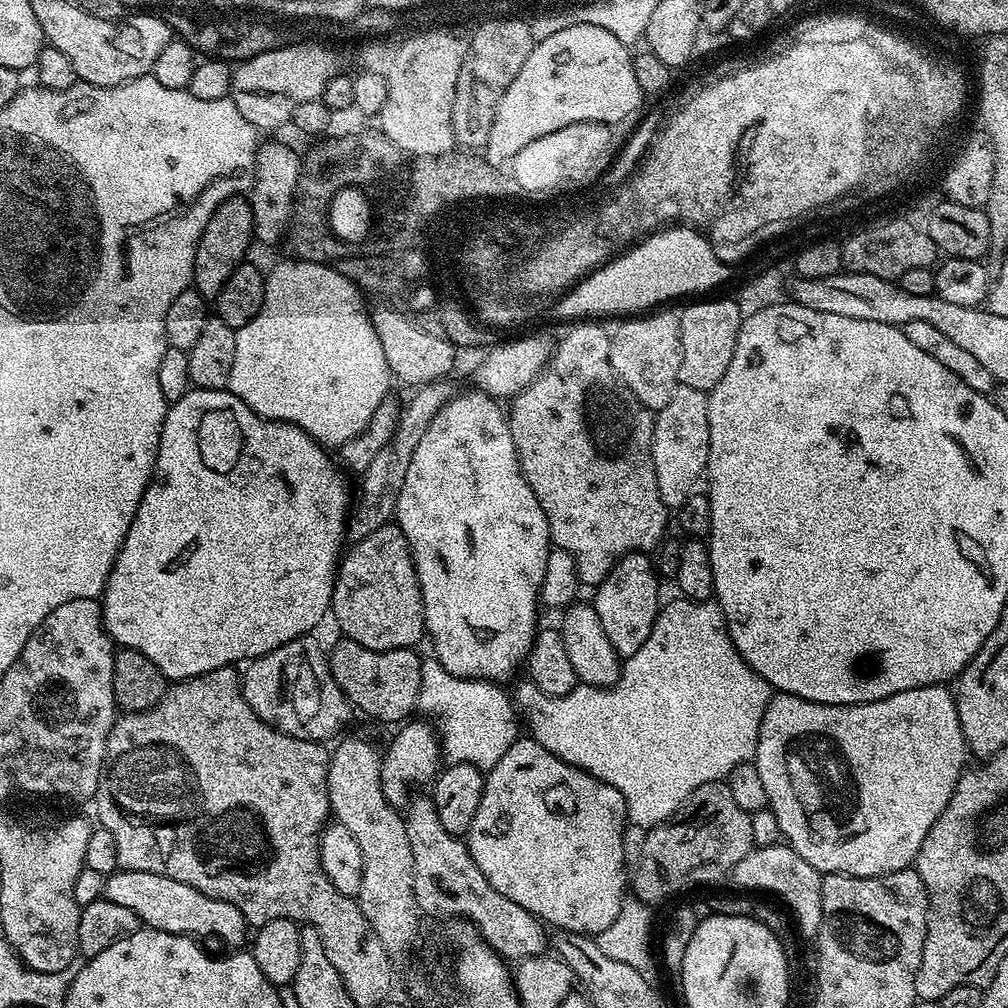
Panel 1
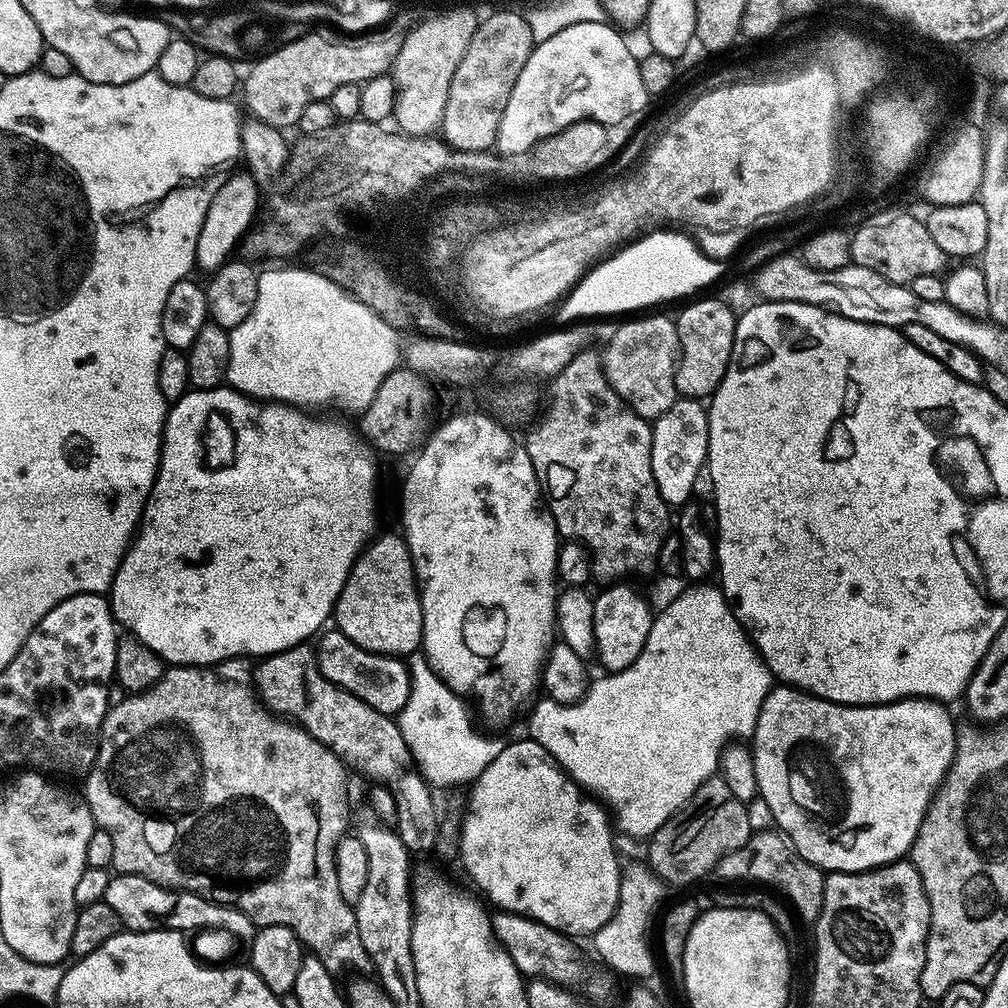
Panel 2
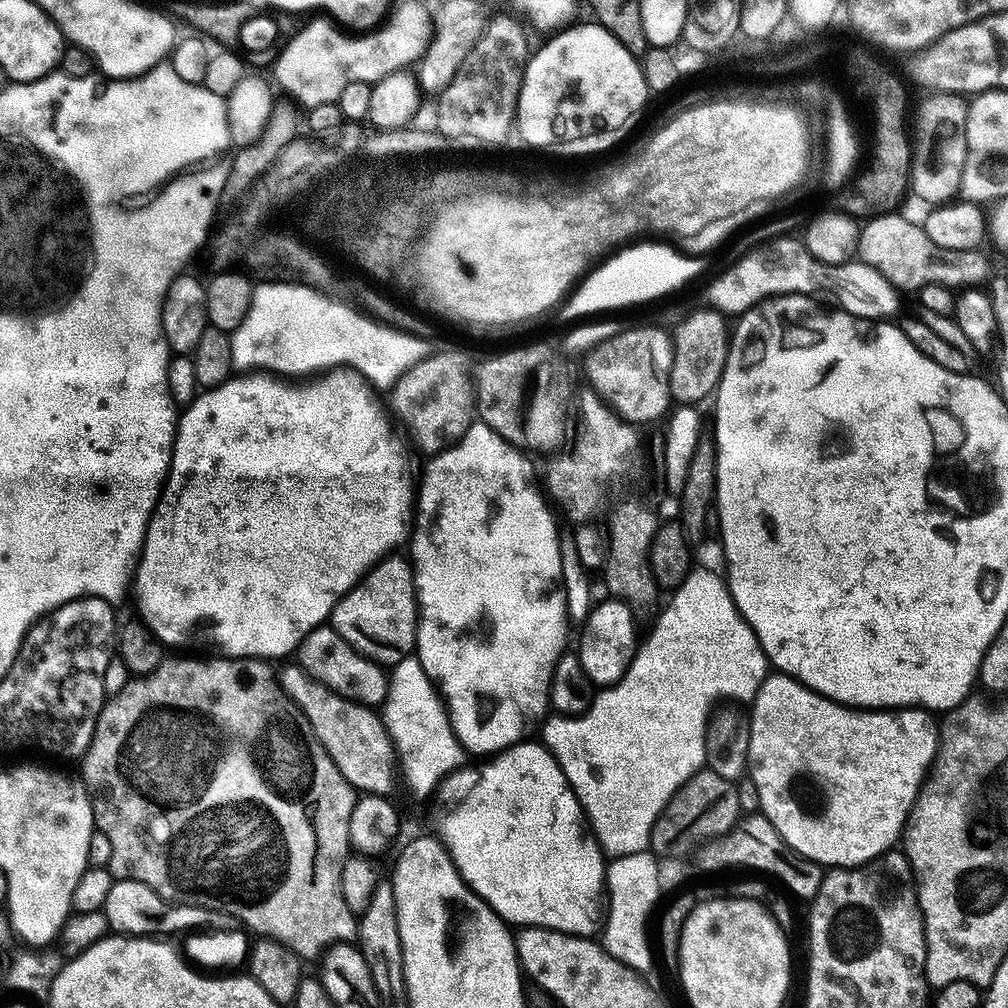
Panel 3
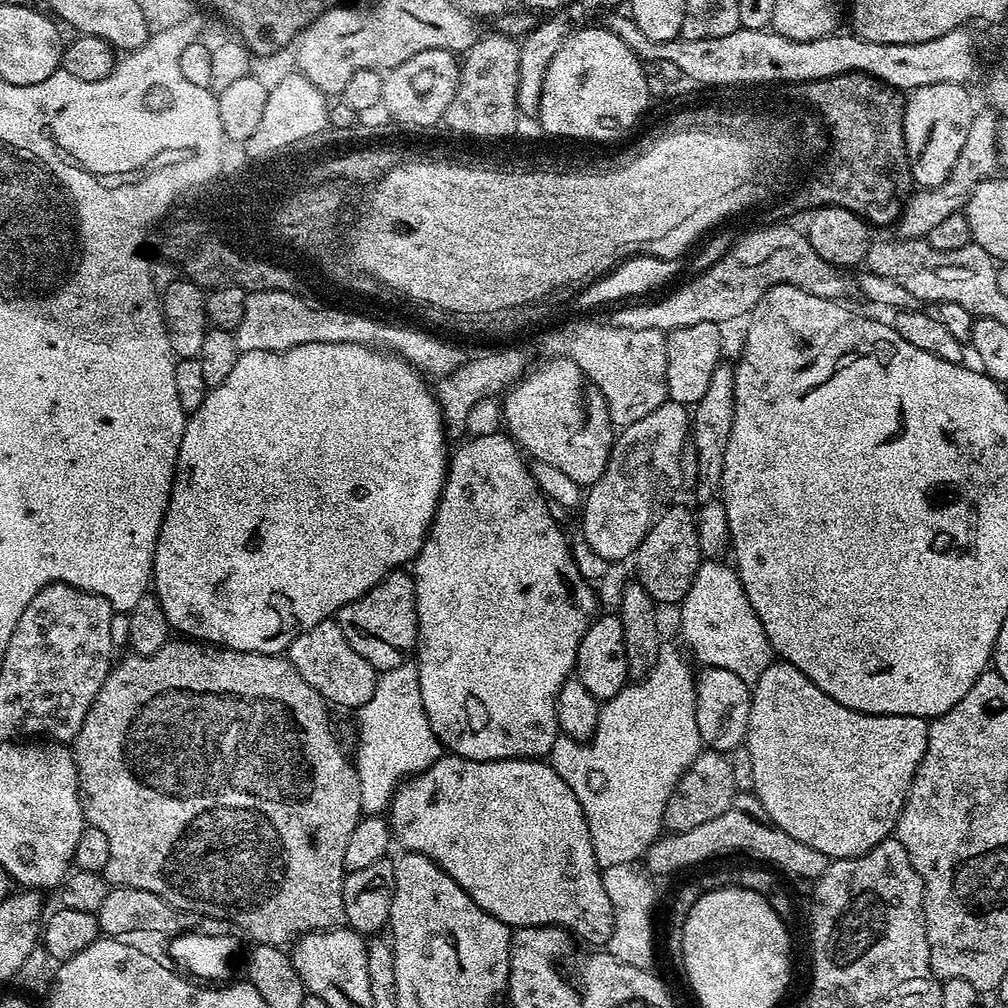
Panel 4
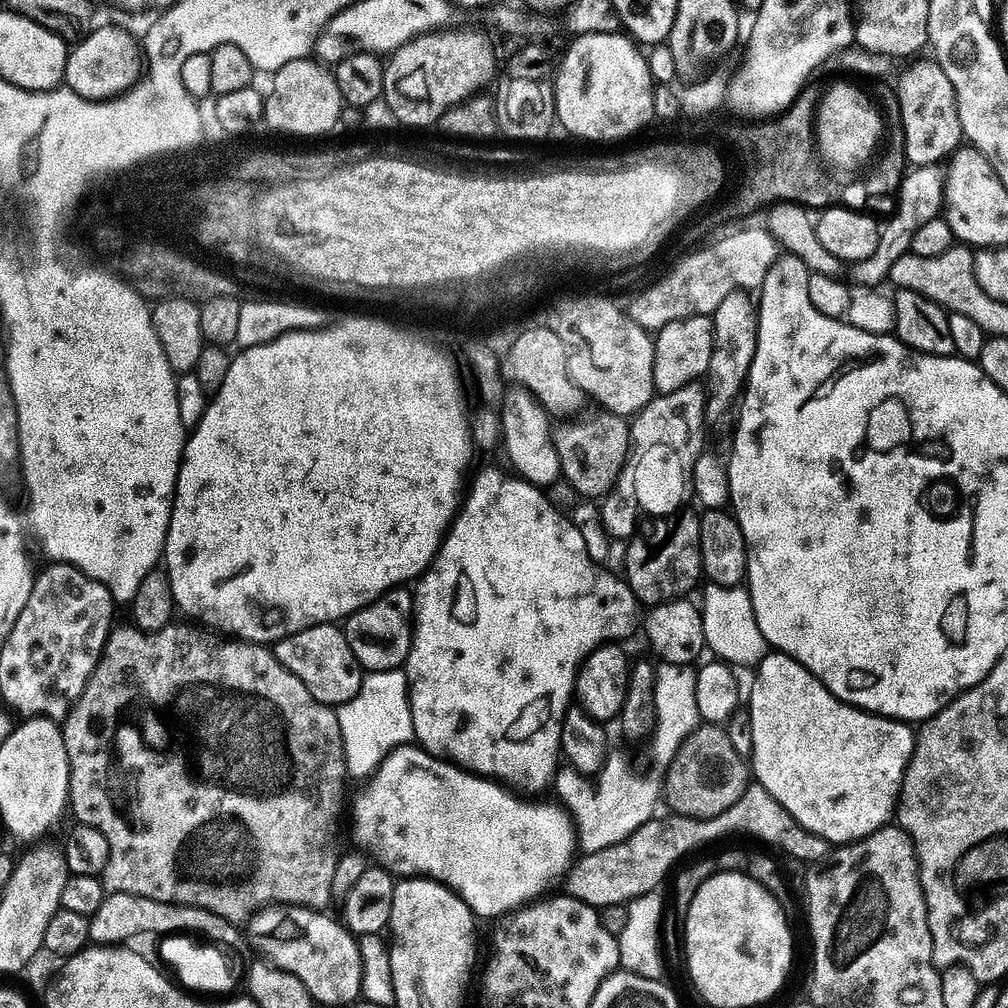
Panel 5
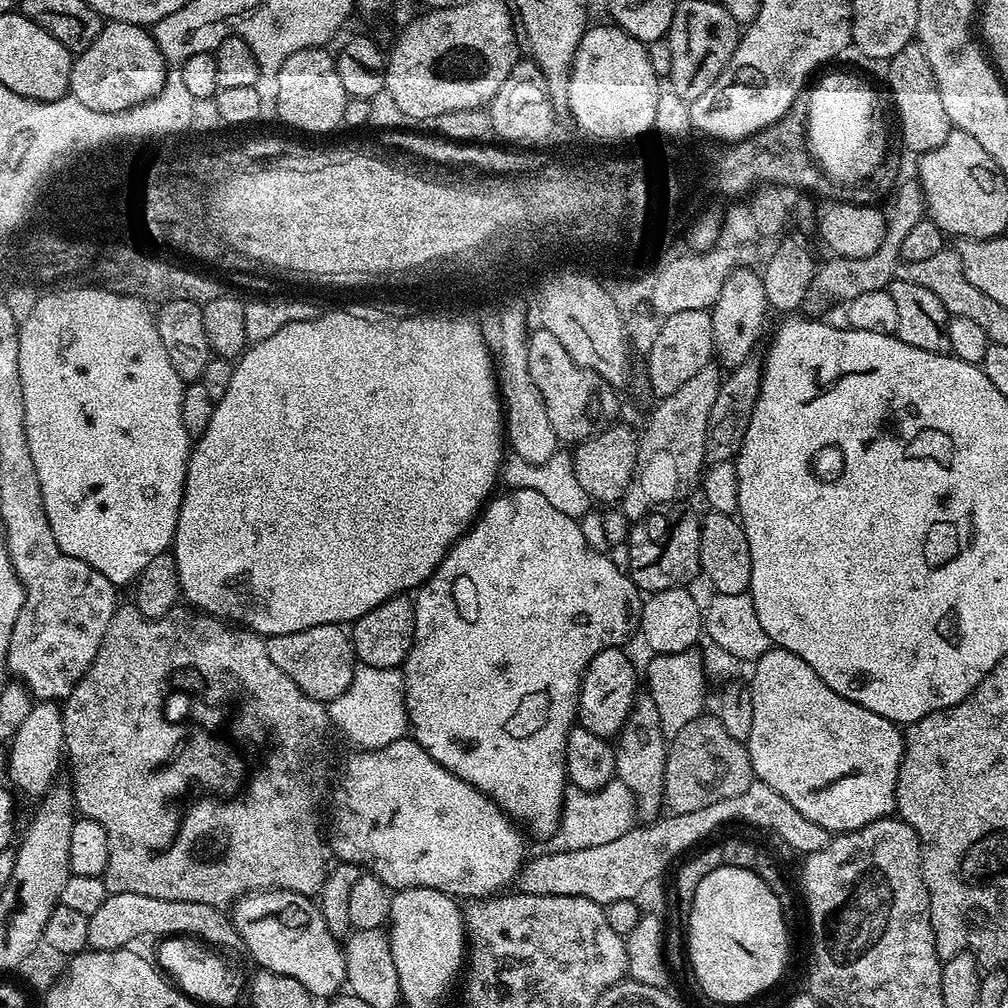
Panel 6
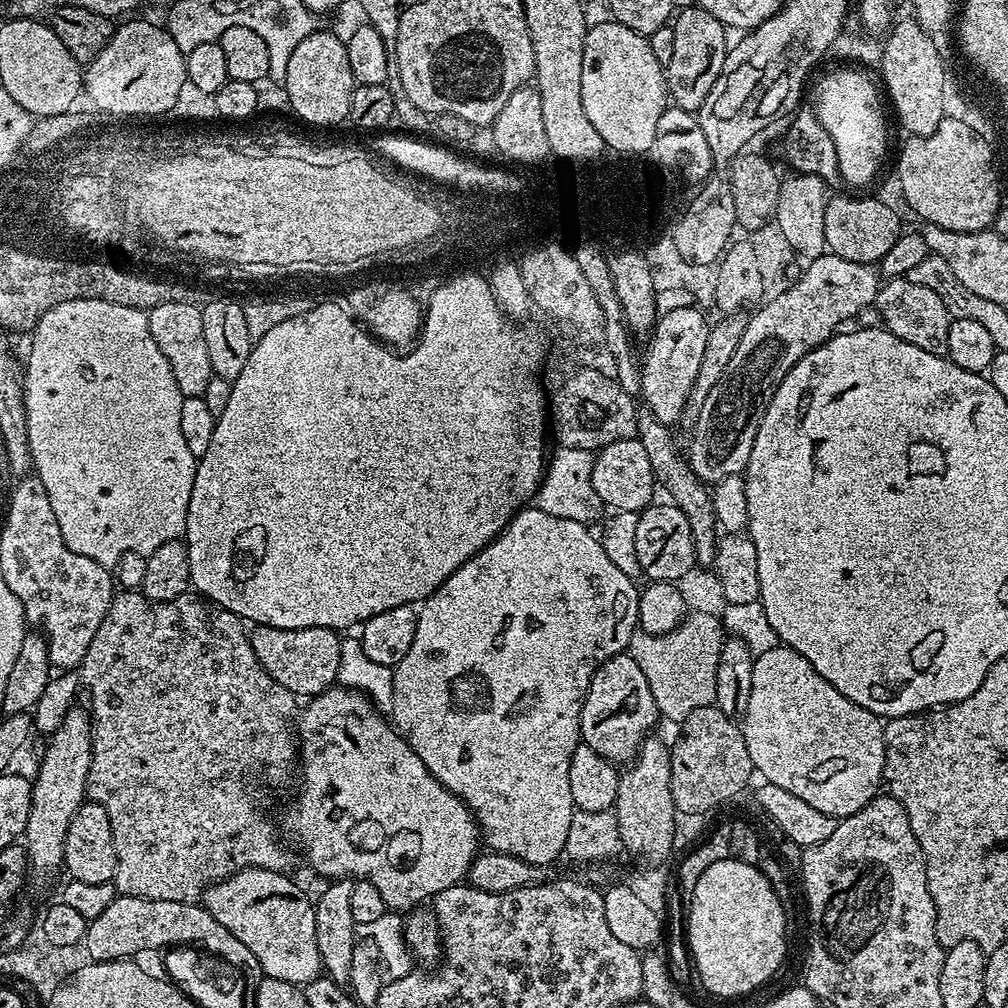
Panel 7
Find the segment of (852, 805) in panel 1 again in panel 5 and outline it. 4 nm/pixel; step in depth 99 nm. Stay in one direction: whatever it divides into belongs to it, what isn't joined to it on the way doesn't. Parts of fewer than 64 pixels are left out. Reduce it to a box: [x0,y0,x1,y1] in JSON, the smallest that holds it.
[746,652,916,846]

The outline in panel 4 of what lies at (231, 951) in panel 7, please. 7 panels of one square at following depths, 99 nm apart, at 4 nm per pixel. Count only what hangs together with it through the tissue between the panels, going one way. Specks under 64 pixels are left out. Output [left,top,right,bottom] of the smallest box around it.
[98,887,234,938]

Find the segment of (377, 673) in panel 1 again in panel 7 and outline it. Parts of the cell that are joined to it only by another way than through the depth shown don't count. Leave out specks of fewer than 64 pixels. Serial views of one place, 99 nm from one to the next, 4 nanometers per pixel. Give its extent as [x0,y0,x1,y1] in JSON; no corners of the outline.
[248,624,341,698]

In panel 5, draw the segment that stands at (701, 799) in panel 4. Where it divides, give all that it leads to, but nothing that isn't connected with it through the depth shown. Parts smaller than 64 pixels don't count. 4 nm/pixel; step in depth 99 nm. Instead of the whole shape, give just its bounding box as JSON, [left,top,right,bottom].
[662,723,750,820]

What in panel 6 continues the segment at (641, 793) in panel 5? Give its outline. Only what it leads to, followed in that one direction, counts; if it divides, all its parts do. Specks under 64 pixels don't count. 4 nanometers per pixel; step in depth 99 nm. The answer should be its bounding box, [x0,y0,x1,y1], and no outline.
[558,779,637,850]

